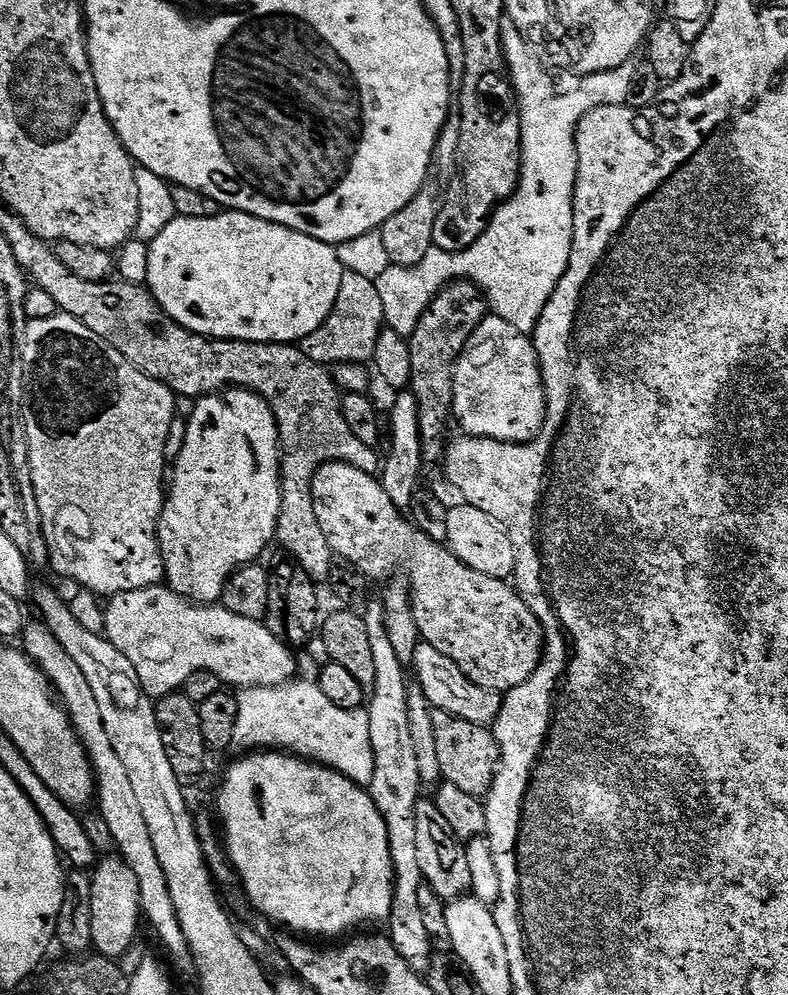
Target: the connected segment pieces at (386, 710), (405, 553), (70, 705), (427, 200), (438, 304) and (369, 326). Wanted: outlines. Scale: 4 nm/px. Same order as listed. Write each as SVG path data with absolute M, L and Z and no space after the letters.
M380 602L369 603L364 609L366 635L370 638L370 651L374 654L374 690L366 704L366 711L370 718L370 746L374 746L374 778L370 785L370 795L374 806L378 806L378 814L382 814L382 822L386 822L386 830L390 844L390 858L394 870L392 883L392 905L386 921L386 932L393 946L402 954L402 958L421 974L427 973L428 962L434 954L434 947L430 933L425 929L418 903L418 888L425 884L421 867L417 861L417 827L415 825L416 804L422 798L422 781L418 774L418 758L414 755L414 741L410 739L410 714L408 713L409 681L404 681L405 665L398 662L398 654L394 654L394 646L386 634L386 614L384 605Z
M326 464L314 474L313 480L313 500L314 511L318 516L318 524L322 526L322 531L326 534L326 539L332 547L333 553L337 557L340 556L345 565L357 568L362 573L367 573L368 560L372 563L372 568L376 572L380 572L383 568L398 568L394 570L403 570L412 587L412 605L414 606L414 622L418 622L418 630L423 643L434 646L434 650L442 650L442 654L446 654L446 658L450 658L462 670L462 674L466 674L466 678L470 678L470 682L474 682L478 686L488 688L491 692L507 694L510 690L514 690L518 686L522 686L522 682L526 682L534 674L534 670L540 664L540 657L544 654L544 631L540 625L540 620L530 610L530 606L526 606L526 602L516 591L515 587L507 580L499 580L498 578L490 578L486 574L478 574L478 570L470 570L470 566L466 566L451 552L445 545L434 542L426 534L422 534L420 529L412 523L411 519L401 509L394 506L394 502L390 502L390 494L386 494L383 483L373 473L363 472L360 468L355 468L349 464Z
M42 622L29 623L22 633L22 651L44 671L64 709L72 720L74 730L86 750L92 763L92 772L96 776L96 794L98 797L98 814L110 826L110 832L116 843L116 852L134 870L134 878L138 878L140 891L140 910L143 919L156 931L158 939L164 943L169 954L182 967L193 967L190 946L186 942L186 934L182 934L182 922L178 922L178 914L174 910L174 901L170 898L170 886L166 886L166 874L162 874L162 862L158 862L158 854L154 854L154 841L150 839L150 826L146 826L140 805L126 775L126 769L114 751L114 745L106 735L106 722L102 722L102 713L98 701L90 691L82 669L74 663L74 658L62 650L62 642L50 634L50 630Z
M449 111L448 120L444 124L443 130L440 131L440 137L436 143L436 154L434 163L428 173L428 178L424 185L420 187L420 193L417 194L394 218L390 218L379 229L382 234L382 242L386 246L386 254L390 254L392 265L398 266L415 266L417 262L422 262L426 250L434 246L434 226L438 218L445 211L444 195L448 192L448 183L455 177L458 172L456 155L458 154L458 138L462 138L462 118L459 111Z
M455 280L437 294L434 302L430 302L426 314L422 314L418 322L418 330L408 337L412 375L410 390L418 402L418 430L425 465L439 465L443 461L446 441L449 439L448 420L453 419L456 363L474 330L478 330L480 323L489 315L488 302L480 292L480 287L468 280Z
M344 271L342 286L338 286L338 298L334 298L334 306L330 310L326 322L322 322L322 326L318 326L318 330L314 330L314 334L310 334L305 340L299 341L298 346L302 350L302 354L306 354L306 358L325 366L337 366L339 364L361 364L364 366L371 361L374 345L378 343L378 334L384 327L386 325L382 314L382 298L378 294L375 280L362 278L362 274Z

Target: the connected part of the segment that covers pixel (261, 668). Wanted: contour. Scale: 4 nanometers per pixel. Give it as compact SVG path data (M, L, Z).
M167 586L130 590L111 597L104 610L102 632L111 644L118 646L118 650L126 654L126 658L130 658L134 670L138 670L138 678L142 682L145 694L153 698L179 693L186 678L190 678L190 674L198 670L218 674L218 678L225 685L233 684L228 686L236 690L271 688L274 684L287 681L294 672L293 649L283 644L268 629L267 623L242 618L242 614L234 614L222 606L193 604Z

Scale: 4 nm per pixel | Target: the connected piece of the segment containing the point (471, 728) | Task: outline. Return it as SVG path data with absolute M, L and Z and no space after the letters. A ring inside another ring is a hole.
M433 711L434 747L438 749L440 775L447 783L459 786L471 796L487 797L500 769L500 747L485 725L466 722L448 712Z

